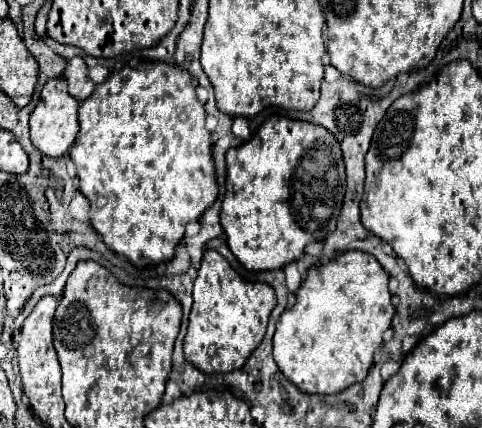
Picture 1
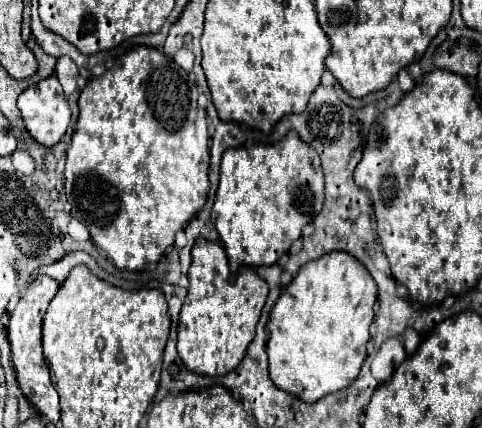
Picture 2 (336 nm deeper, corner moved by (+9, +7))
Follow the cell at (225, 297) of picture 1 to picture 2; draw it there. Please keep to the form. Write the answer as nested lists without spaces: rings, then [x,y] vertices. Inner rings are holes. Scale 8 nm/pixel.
[[[197,239],[193,249],[191,249],[191,269],[189,269],[189,293],[185,299],[185,305],[181,309],[181,319],[179,319],[179,341],[177,341],[177,353],[185,361],[187,369],[199,375],[225,375],[233,371],[241,359],[245,357],[247,345],[255,337],[255,325],[261,317],[263,305],[267,301],[269,285],[257,275],[253,267],[239,267],[231,269],[227,261],[225,247],[221,243],[213,243],[207,239]]]

